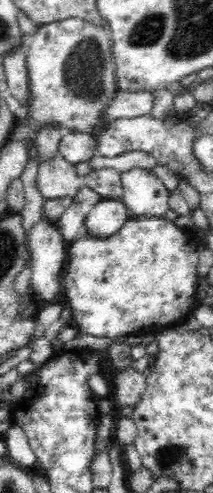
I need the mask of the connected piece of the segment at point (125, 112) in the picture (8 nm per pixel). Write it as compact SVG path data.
M154 91L118 92L110 99L103 114L103 122L111 123L117 118L136 118L148 114L155 105Z

